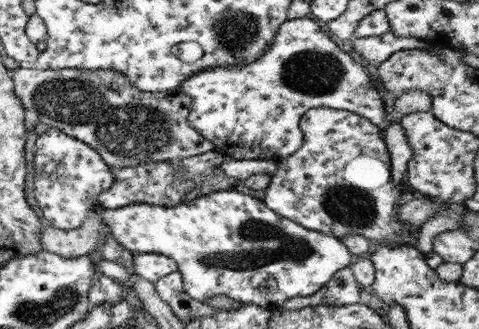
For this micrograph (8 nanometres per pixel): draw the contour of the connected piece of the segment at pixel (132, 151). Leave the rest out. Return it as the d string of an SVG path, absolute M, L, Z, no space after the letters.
M71 69L10 70L16 96L26 110L36 110L39 122L94 147L109 167L176 161L214 148L189 123L190 102L179 88L140 92L118 71Z

